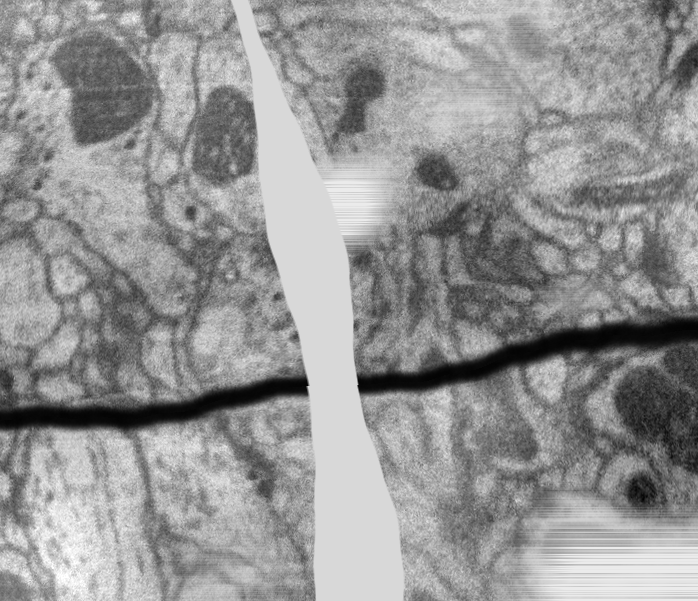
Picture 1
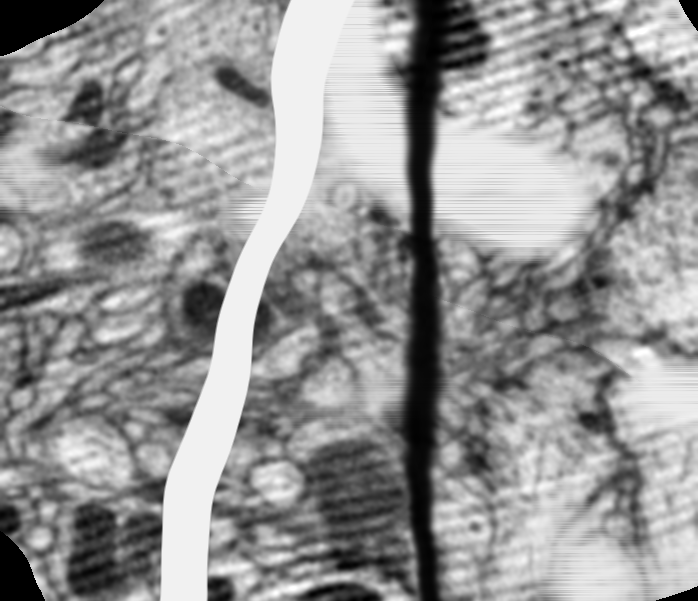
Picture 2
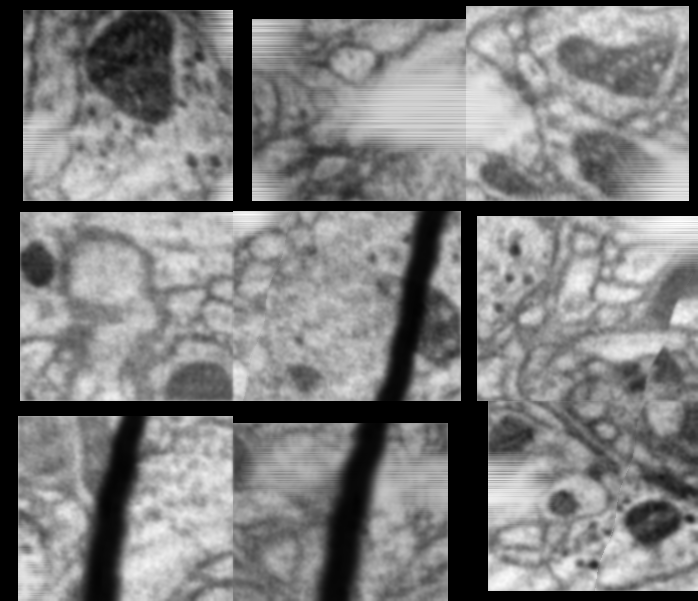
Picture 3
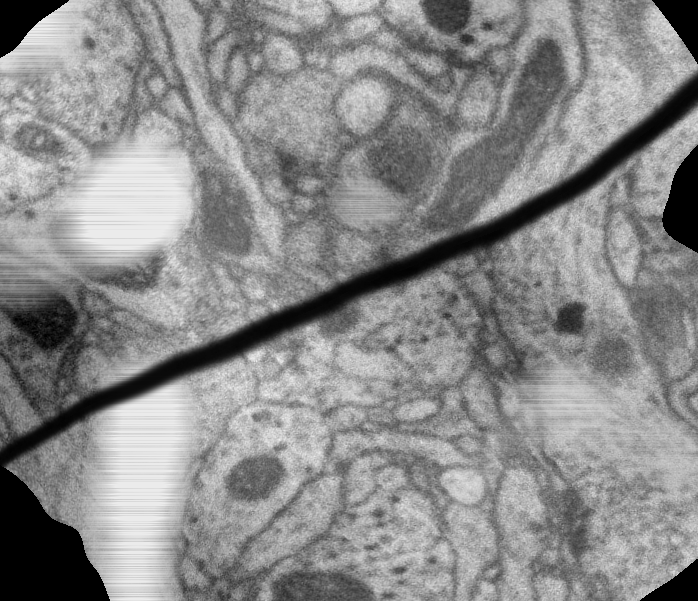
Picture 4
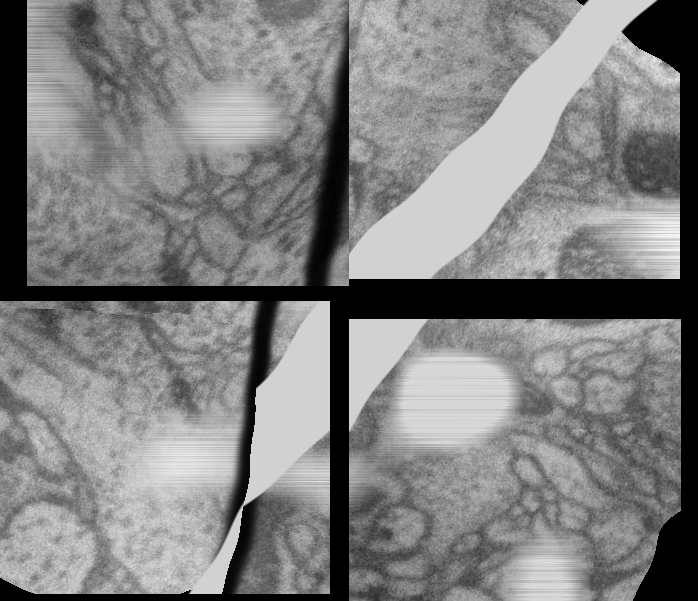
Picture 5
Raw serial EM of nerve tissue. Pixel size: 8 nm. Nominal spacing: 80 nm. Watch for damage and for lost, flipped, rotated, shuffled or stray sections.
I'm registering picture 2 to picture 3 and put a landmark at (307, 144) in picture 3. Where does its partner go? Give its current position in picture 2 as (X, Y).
(510, 268)

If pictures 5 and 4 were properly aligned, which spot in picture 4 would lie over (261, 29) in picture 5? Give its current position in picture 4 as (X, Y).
(374, 586)

